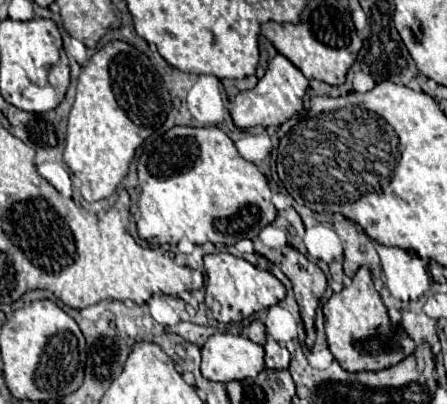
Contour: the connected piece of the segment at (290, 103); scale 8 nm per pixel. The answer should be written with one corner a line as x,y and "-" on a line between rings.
275,55
269,61
269,67
267,67
267,73
263,75
263,79
259,79
259,83
253,89
241,91
233,99
233,103
229,107
233,123
241,129
249,129
255,125
279,127
281,123
285,123
287,119
291,119
295,113
299,113
303,109
303,95
305,95
307,87
309,87
307,77
287,57

